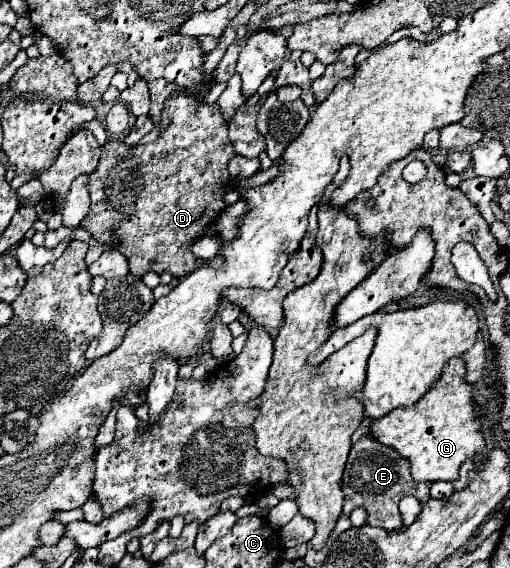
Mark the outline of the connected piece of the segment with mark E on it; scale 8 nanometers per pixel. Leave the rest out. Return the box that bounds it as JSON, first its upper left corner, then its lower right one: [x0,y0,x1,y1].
[343,436,431,530]

